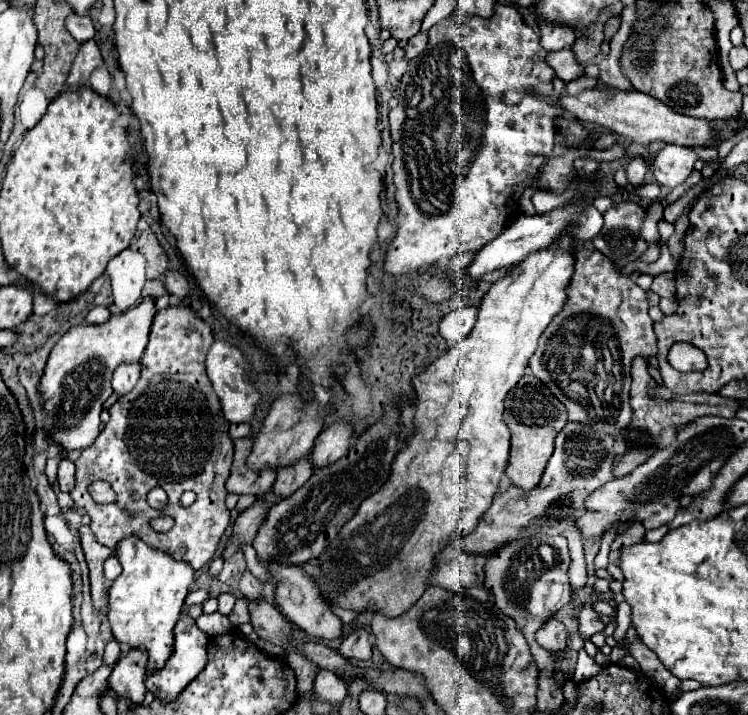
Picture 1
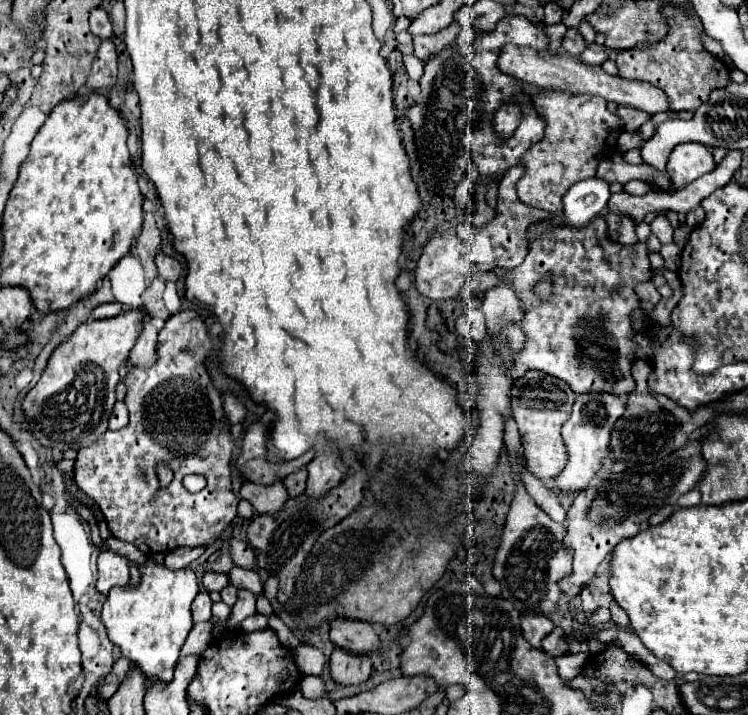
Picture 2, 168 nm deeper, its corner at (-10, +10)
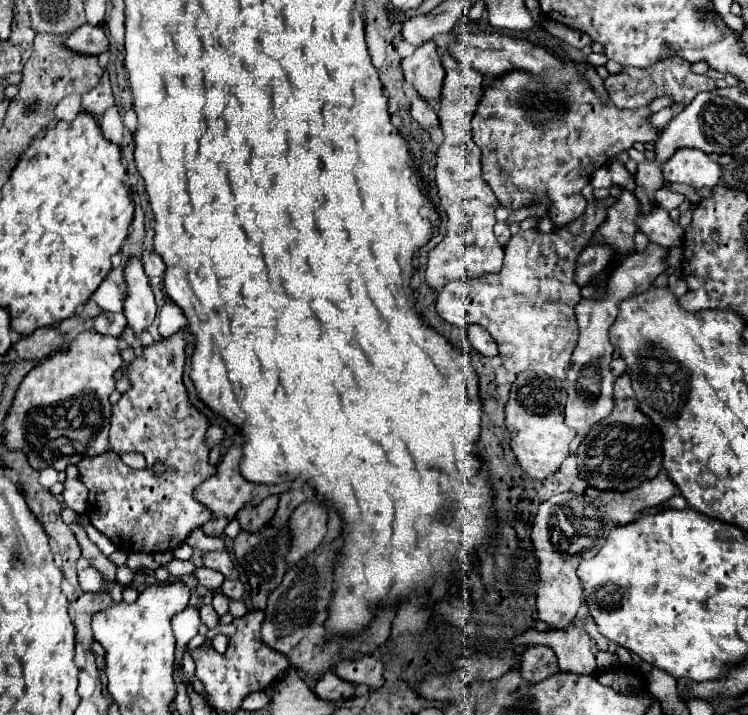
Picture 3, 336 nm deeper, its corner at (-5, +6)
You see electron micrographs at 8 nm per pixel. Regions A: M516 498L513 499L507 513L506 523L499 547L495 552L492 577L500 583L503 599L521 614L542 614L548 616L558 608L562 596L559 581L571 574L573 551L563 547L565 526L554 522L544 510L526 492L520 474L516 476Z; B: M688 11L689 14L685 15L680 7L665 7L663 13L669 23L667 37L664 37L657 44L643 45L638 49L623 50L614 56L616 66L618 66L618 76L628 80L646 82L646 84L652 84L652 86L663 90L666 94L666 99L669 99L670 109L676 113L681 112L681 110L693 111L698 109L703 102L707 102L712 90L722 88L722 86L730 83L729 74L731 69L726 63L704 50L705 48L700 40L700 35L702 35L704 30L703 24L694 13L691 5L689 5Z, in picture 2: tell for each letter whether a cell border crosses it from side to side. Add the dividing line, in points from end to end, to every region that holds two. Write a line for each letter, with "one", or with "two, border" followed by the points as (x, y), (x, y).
A: one
B: one

